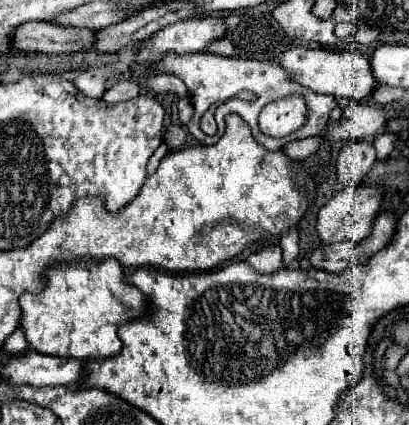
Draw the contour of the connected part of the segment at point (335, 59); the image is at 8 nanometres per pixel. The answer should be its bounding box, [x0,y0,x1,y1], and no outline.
[272,46,376,102]

